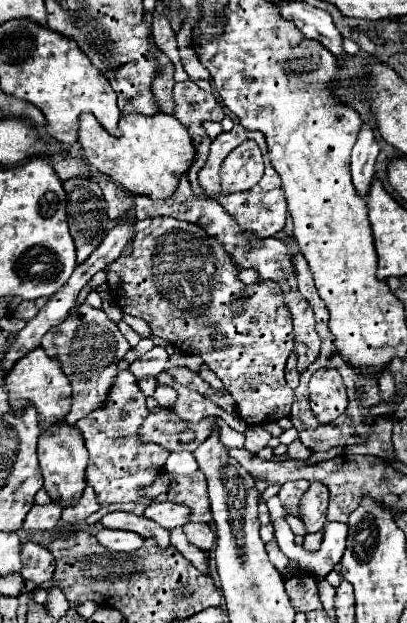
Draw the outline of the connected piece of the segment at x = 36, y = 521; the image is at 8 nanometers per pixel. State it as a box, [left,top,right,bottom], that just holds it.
[22,501,62,531]

